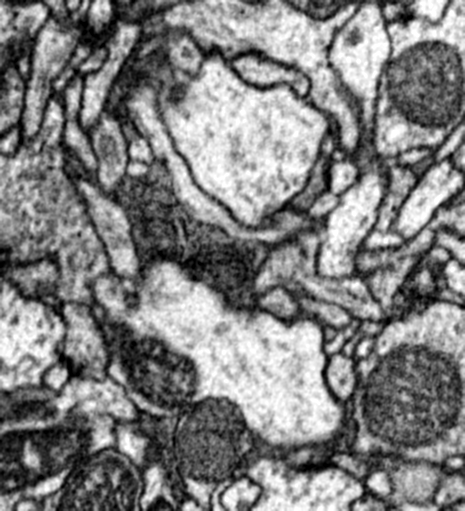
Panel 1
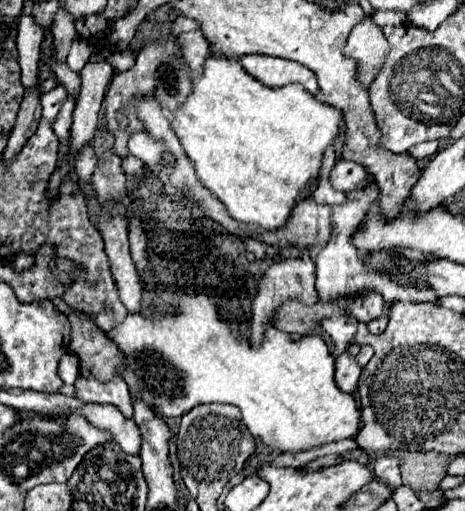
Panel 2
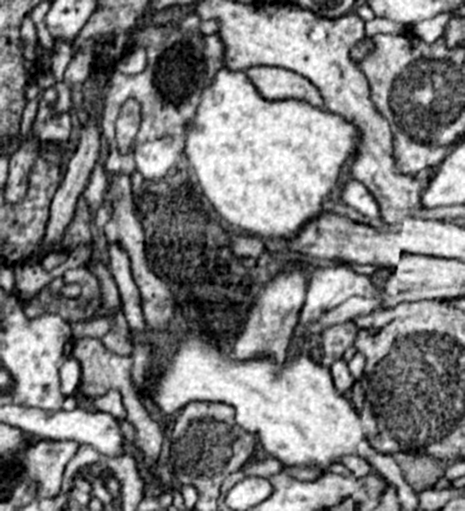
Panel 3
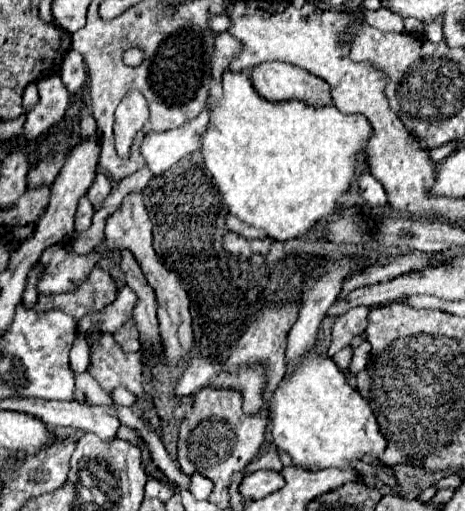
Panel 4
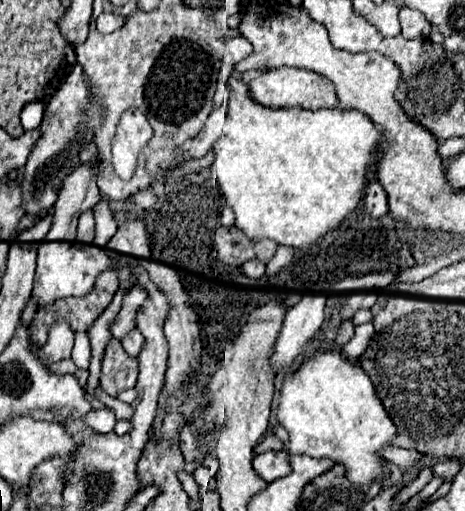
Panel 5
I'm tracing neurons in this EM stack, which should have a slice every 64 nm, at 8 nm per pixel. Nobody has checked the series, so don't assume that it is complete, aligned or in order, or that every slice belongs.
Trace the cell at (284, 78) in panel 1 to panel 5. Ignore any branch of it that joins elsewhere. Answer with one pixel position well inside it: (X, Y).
(279, 88)

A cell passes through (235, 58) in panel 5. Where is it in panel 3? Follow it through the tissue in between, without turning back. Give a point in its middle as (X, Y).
(215, 47)

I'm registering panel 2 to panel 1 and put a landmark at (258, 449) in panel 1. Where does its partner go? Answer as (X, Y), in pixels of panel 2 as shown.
(262, 449)

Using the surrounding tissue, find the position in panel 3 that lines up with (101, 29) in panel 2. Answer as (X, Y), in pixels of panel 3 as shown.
(104, 34)

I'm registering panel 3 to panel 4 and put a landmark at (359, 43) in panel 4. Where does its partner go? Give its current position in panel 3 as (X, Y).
(358, 50)

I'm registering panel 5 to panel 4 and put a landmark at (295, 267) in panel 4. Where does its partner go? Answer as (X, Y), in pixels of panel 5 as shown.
(294, 272)

